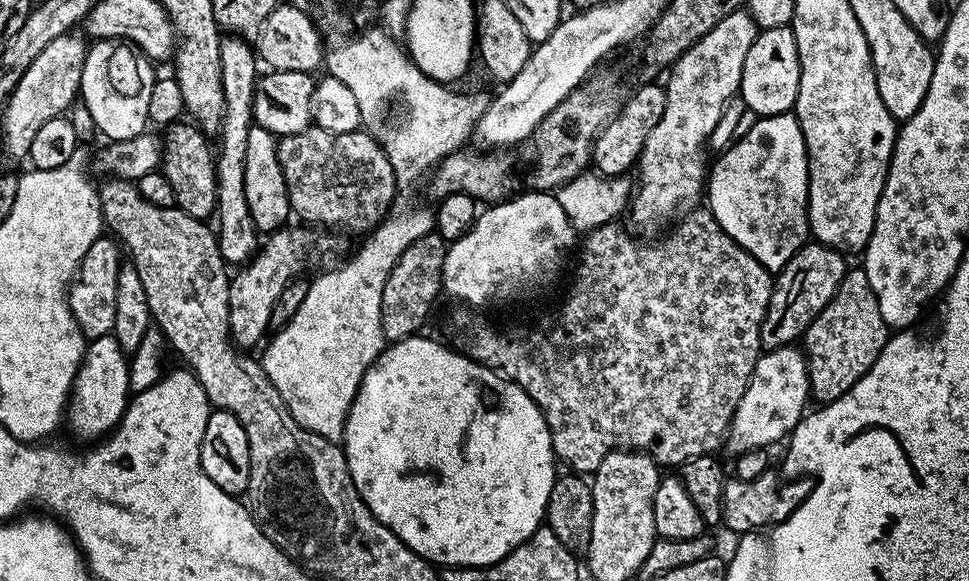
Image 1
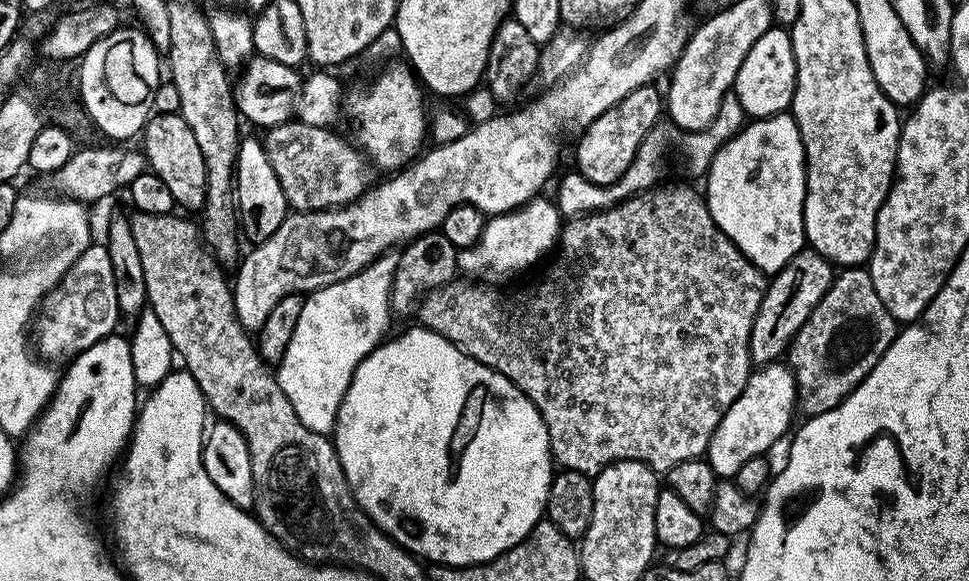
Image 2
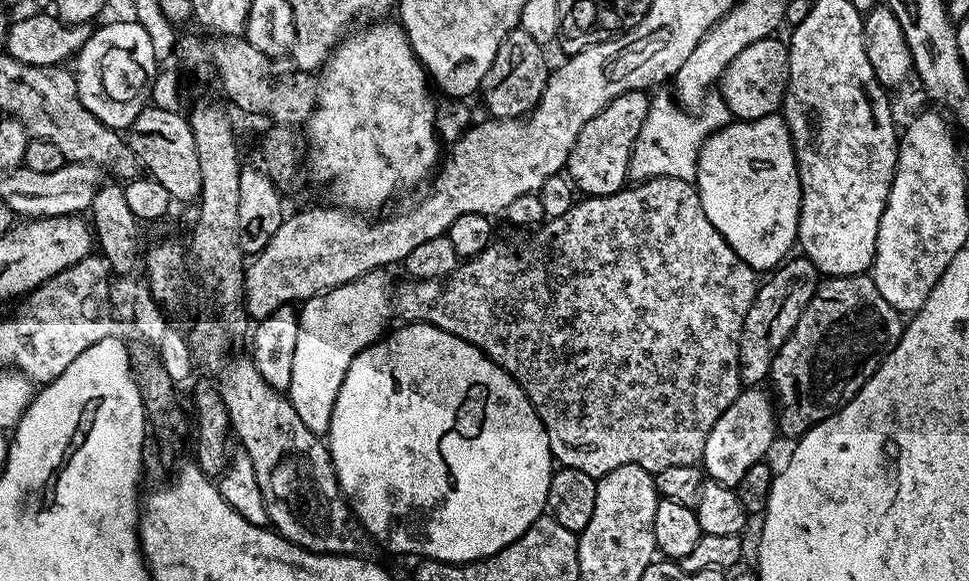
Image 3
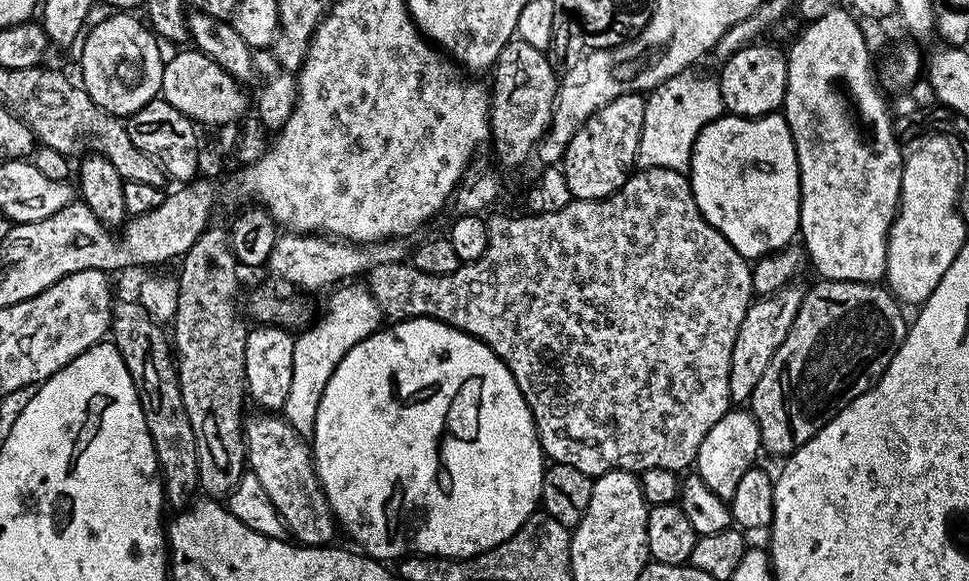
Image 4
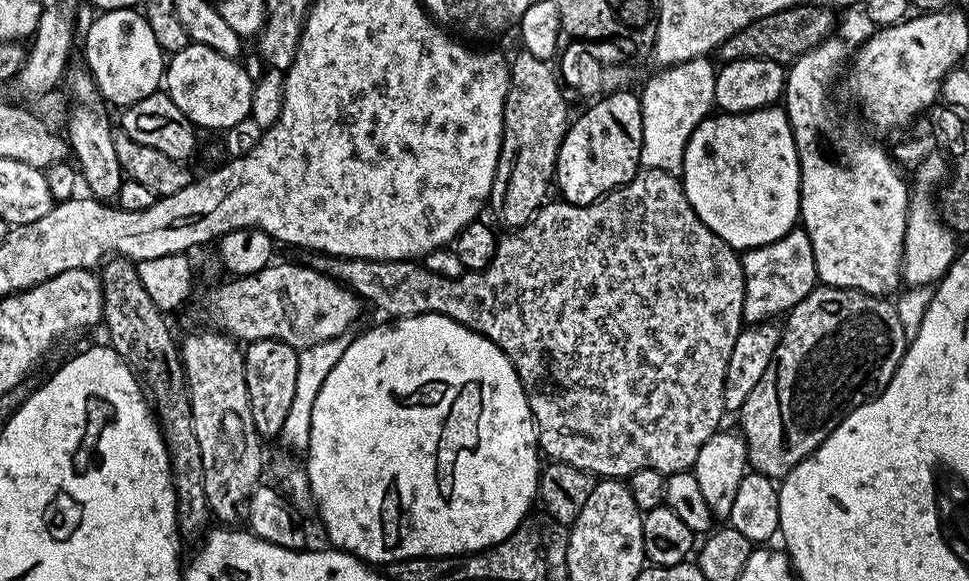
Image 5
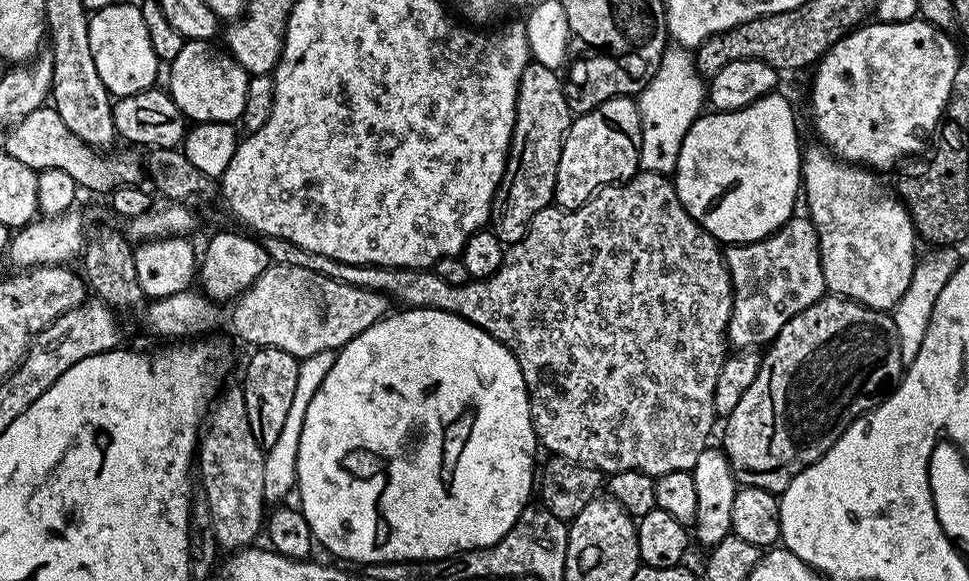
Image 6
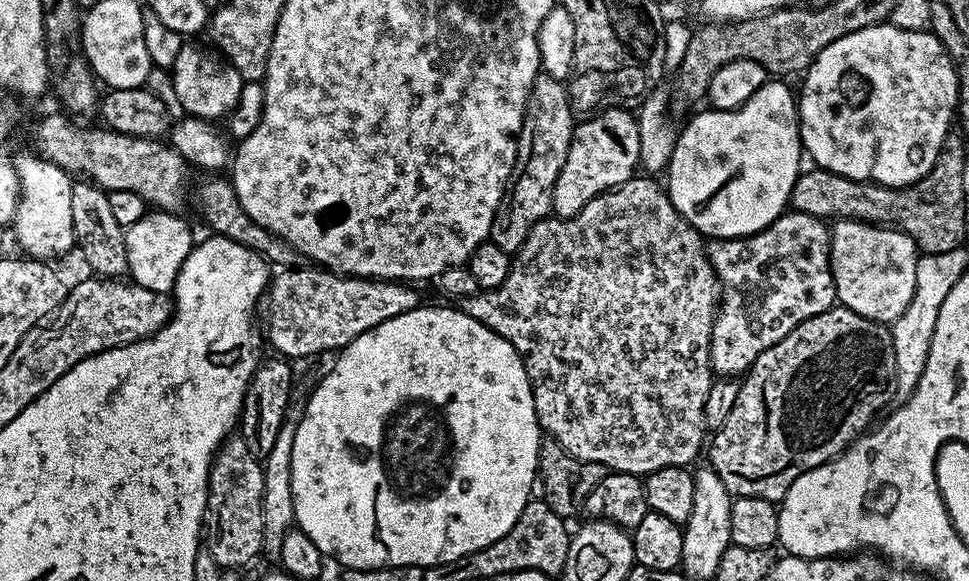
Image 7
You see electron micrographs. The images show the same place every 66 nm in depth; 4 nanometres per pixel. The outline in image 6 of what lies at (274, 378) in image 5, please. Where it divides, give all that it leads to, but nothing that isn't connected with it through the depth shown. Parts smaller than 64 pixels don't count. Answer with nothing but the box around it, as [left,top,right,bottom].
[242,348,300,450]

